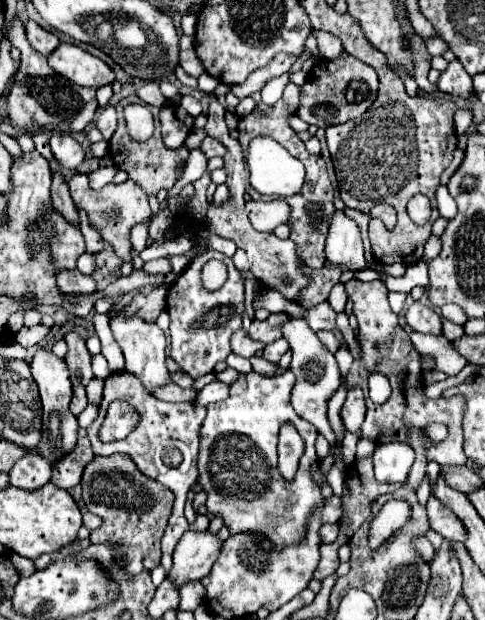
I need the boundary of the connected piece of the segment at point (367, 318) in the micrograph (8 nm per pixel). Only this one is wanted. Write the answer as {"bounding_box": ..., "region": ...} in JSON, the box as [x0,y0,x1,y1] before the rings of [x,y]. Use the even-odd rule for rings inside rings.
{"bounding_box":[346,279,467,465],"region":[[[350,279],[346,283],[348,299],[354,303],[352,311],[360,323],[360,345],[362,359],[352,363],[352,369],[346,377],[348,387],[362,387],[366,400],[367,412],[360,437],[370,437],[376,443],[404,441],[408,443],[408,425],[428,425],[428,423],[444,423],[448,427],[448,437],[442,443],[434,444],[426,439],[426,457],[428,461],[437,461],[439,465],[464,465],[467,457],[463,450],[462,411],[464,399],[460,395],[452,399],[428,399],[424,397],[422,387],[422,369],[420,369],[420,353],[414,349],[406,331],[398,325],[398,315],[392,313],[388,305],[388,289],[382,281],[360,283]],[[380,371],[390,379],[392,397],[384,405],[374,405],[368,397],[368,373]]]}

